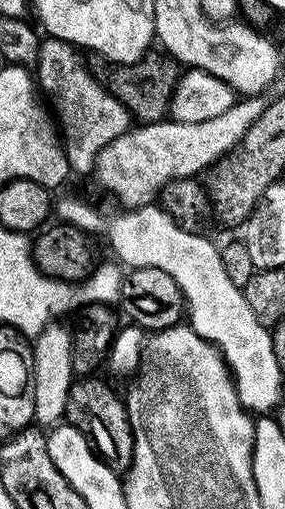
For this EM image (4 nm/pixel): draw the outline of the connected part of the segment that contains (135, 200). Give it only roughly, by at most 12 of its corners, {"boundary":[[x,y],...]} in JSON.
{"boundary":[[242,97],[220,117],[144,123],[94,159],[126,209],[214,166],[266,110]]}

